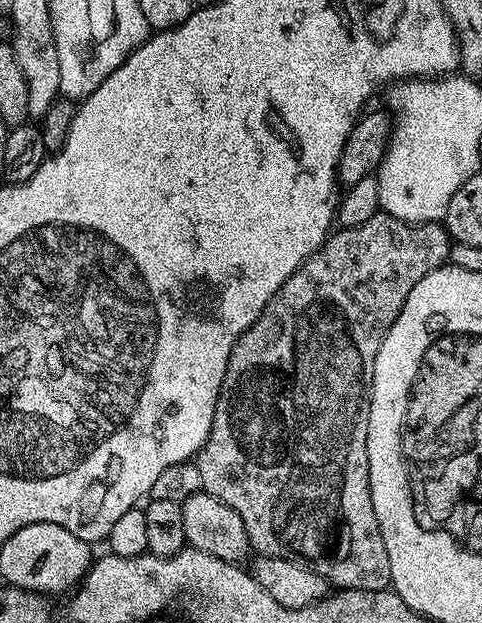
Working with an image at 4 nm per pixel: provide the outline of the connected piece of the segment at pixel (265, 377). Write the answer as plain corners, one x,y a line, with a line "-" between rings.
378,213
375,217
371,217
371,221
363,221
363,225
358,227
334,230
329,238
325,240
325,244
310,259
306,259
302,267
295,269
295,273
291,273
291,277
287,277
287,281
281,286
279,293
275,293
271,297
271,301
265,307
263,314
237,338
231,357
227,361
227,373
223,377
223,385
219,389
219,397
215,405
215,417
211,421
211,433
207,437
207,441
202,445
201,450
197,452
195,462
199,469
199,477
203,477
203,489
211,497
223,501
223,505
235,509
235,513
239,513
239,518
243,521
243,529
247,529
247,537
252,550
254,552
257,551
256,554
258,556
270,555
283,561
295,561
299,565
311,569
315,574
323,576
330,585
337,589
347,591
383,591
390,586
391,561
387,561
387,549
383,545
383,533
379,533
379,521
375,517
375,505
371,505
371,489
369,488
367,427
369,426
369,393
373,390
373,366
375,365
375,357
379,353
379,345
384,343
385,334
391,329
395,317
399,317
399,313
407,301
407,293
411,293
411,289
415,289
415,285
419,285
419,281
423,281
423,277
427,277
427,273
431,273
436,267
446,266
450,246
449,233
441,223
404,223
384,213

